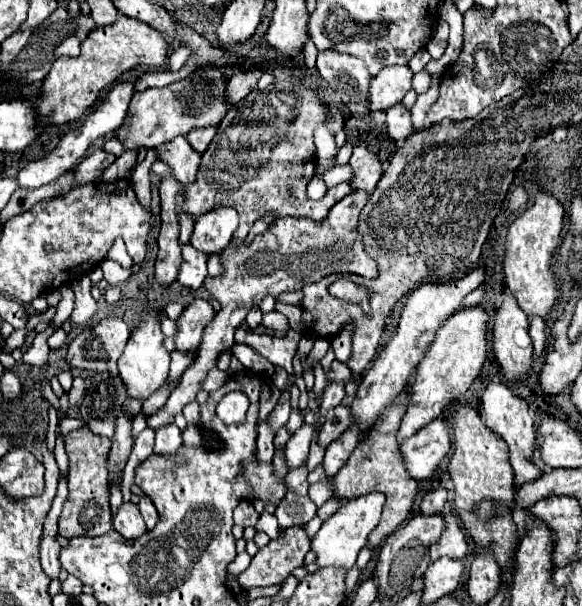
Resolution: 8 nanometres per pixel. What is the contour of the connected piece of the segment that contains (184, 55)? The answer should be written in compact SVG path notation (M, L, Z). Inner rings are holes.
M178 47L176 51L172 51L170 53L170 61L168 61L168 71L178 71L184 63L186 63L186 59L188 59L188 55L190 55L190 51L186 51L186 47Z

